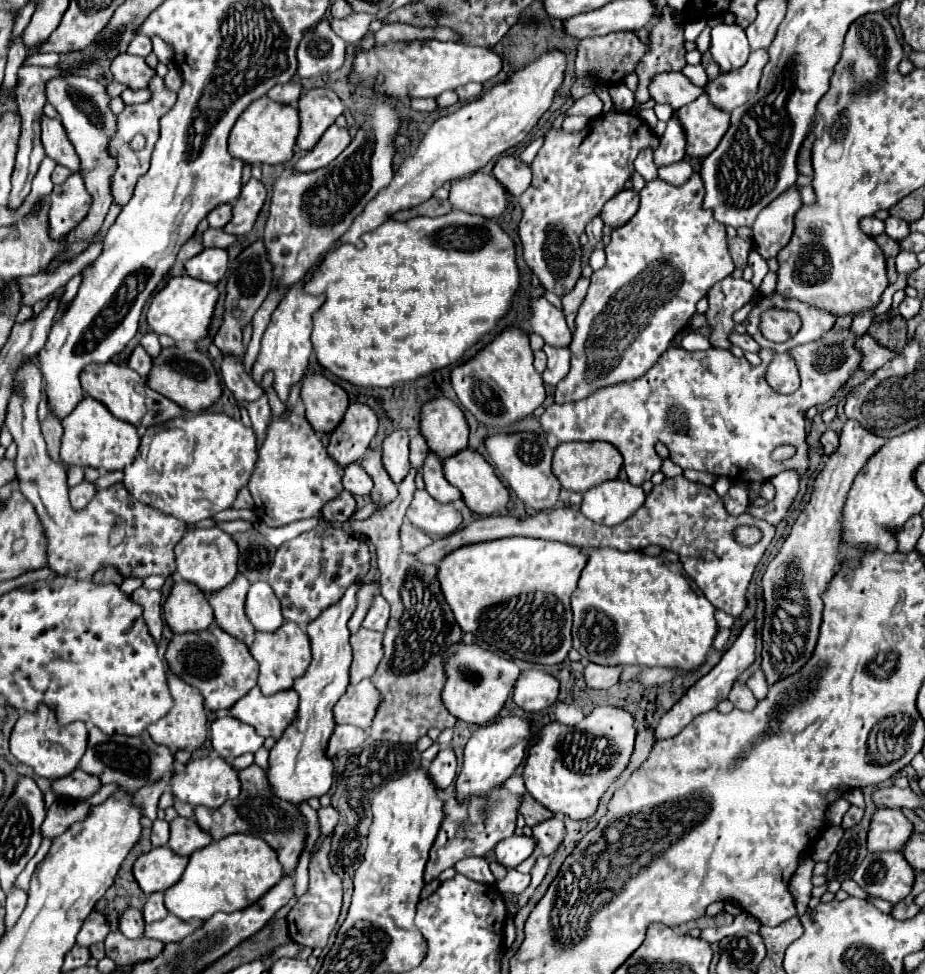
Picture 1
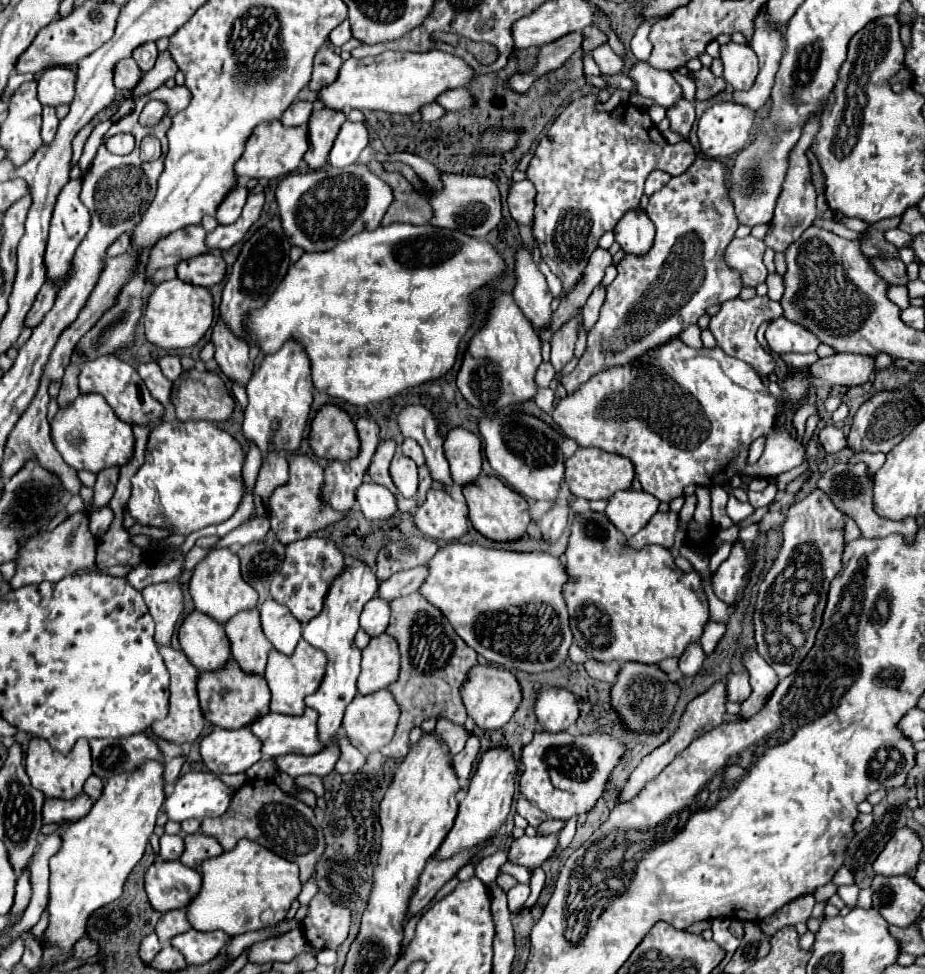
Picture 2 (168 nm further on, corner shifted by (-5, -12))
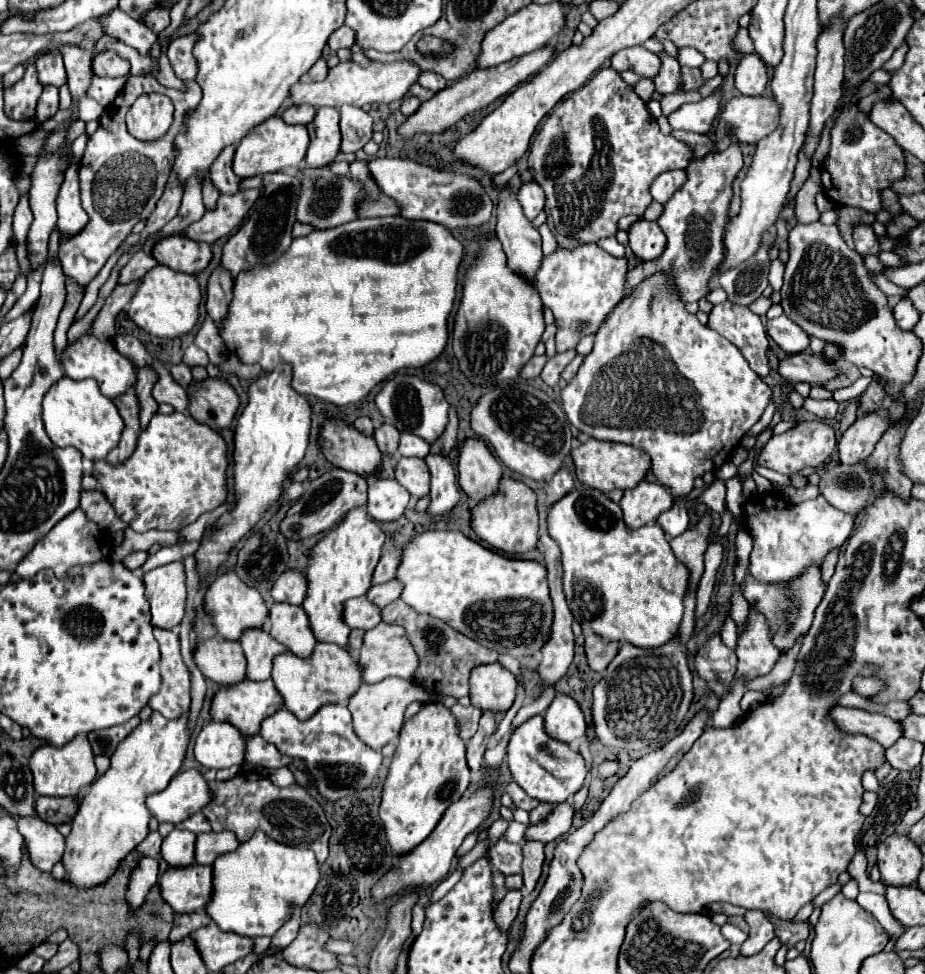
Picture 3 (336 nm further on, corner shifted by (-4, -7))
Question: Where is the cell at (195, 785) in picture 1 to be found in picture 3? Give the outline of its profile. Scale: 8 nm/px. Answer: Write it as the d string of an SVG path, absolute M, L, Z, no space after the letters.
M187 769L177 773L163 793L151 795L147 807L157 821L181 823L193 813L201 811L213 801L209 781L199 769Z

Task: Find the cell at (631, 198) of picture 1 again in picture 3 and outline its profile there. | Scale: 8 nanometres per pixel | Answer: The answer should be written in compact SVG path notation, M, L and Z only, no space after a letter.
M639 219L629 227L629 247L639 259L655 259L665 249L665 237L657 223Z

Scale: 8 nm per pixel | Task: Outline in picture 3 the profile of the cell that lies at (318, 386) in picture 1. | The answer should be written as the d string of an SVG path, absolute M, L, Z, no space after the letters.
M327 419L323 423L319 447L325 449L325 459L329 463L353 473L373 475L381 463L375 439L359 433L341 419Z

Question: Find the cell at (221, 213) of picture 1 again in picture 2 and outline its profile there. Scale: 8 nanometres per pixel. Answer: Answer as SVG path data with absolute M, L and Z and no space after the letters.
M238 180L236 186L232 186L232 194L228 194L228 198L224 198L224 202L218 206L216 212L216 220L220 224L232 224L236 222L236 218L242 212L242 206L248 198L248 188Z

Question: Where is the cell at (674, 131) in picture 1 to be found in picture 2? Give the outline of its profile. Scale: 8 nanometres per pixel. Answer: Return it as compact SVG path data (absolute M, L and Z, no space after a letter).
M684 96L680 100L676 100L674 106L670 106L666 110L666 116L670 120L670 130L678 132L684 136L684 140L688 140L688 132L696 120L694 114L694 102L688 102Z

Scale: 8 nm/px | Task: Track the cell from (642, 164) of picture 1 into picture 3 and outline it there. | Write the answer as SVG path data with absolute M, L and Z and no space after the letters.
M665 171L659 177L655 177L653 185L651 185L651 197L653 201L667 201L667 197L671 197L671 193L675 193L675 189L679 185L683 185L685 181L685 171Z

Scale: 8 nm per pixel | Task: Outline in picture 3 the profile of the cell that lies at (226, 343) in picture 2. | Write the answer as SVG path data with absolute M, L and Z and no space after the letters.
M219 267L213 271L207 285L207 313L211 315L217 327L225 321L231 299L233 299L233 279L225 269Z

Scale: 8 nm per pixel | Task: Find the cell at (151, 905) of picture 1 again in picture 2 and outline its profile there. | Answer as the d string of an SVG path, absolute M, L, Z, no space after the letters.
M172 910L168 914L162 914L158 926L156 926L156 934L160 938L160 942L166 946L170 944L170 940L182 932L188 932L192 926L186 918L186 910Z

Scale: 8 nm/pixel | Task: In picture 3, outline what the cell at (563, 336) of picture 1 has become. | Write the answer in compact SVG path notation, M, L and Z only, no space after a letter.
M507 189L501 193L499 205L497 205L497 239L503 245L503 251L507 255L507 265L513 273L523 277L527 283L535 283L535 273L539 271L543 253L541 253L541 237L539 231L527 221L527 217L521 211L521 205L517 203L515 195Z

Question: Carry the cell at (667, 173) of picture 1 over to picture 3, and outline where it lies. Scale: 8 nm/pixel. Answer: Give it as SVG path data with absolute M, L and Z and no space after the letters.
M601 69L581 89L567 95L551 109L541 131L537 133L531 153L531 177L545 191L545 209L549 225L561 249L575 249L583 243L595 243L601 237L611 237L617 231L617 221L625 215L643 215L653 198L649 193L651 181L671 169L685 169L693 157L693 149L683 141L663 135L645 101L637 97L631 85L623 83L615 69Z

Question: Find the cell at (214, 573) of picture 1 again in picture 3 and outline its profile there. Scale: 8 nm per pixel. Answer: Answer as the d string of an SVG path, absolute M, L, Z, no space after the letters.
M233 569L217 575L209 583L205 597L203 597L203 611L211 617L211 623L215 625L217 635L223 639L229 639L229 641L237 641L243 635L243 631L249 627L261 627L267 617L267 607L265 607L263 597L253 587L247 587L233 573Z

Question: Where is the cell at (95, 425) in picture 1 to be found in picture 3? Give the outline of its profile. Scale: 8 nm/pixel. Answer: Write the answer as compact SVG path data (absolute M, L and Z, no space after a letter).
M63 377L47 391L43 399L43 423L49 439L57 447L75 447L81 451L83 459L89 461L105 459L107 453L117 447L125 429L115 403L101 395L97 381L73 381L69 377Z

